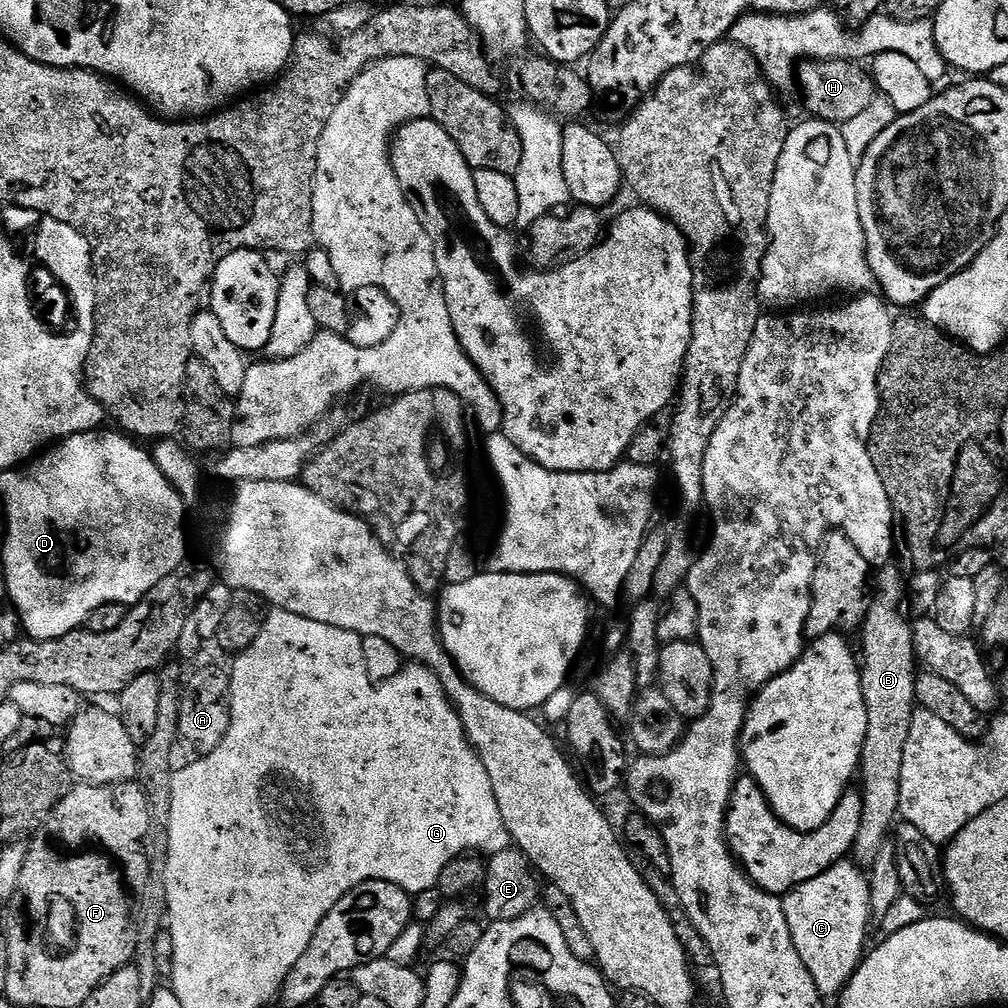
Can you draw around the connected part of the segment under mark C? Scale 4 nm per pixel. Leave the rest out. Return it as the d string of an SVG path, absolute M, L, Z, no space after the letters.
M841 862L830 870L802 882L795 890L783 897L786 922L790 926L790 938L794 948L802 958L806 970L814 978L816 989L825 997L835 997L843 992L848 979L856 972L856 967L866 955L864 943L868 940L868 923L873 923L871 890L865 869L855 862Z

